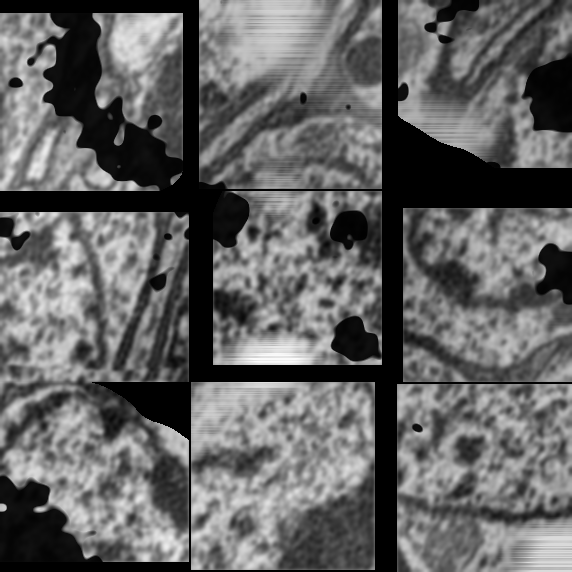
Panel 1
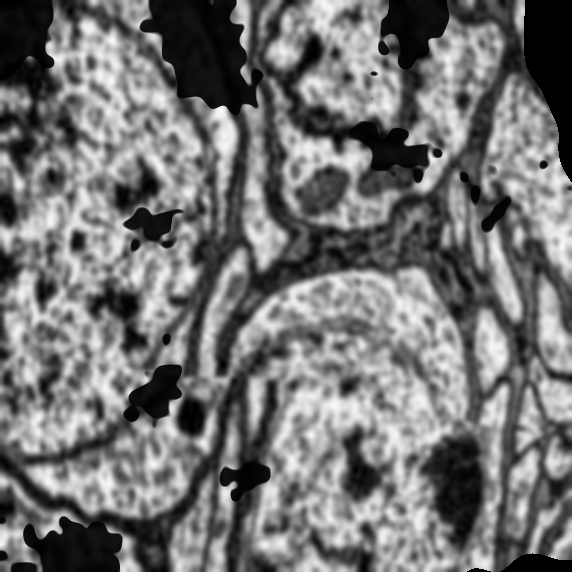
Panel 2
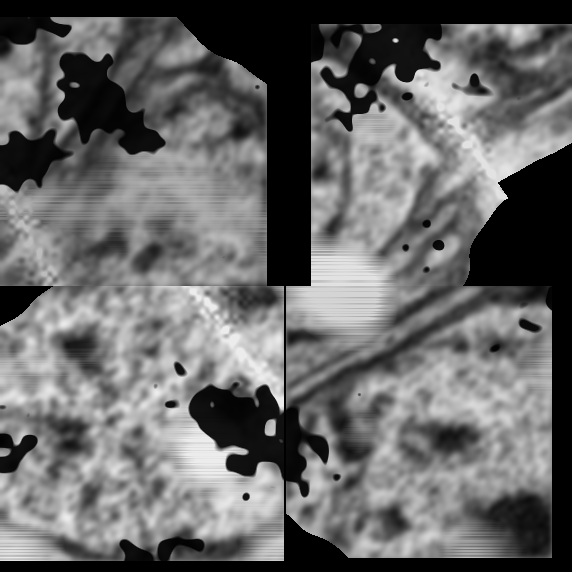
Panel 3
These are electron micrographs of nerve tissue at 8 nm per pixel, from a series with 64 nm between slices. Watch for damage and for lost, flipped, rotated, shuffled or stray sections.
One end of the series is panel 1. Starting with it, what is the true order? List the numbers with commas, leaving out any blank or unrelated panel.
1, 3, 2

